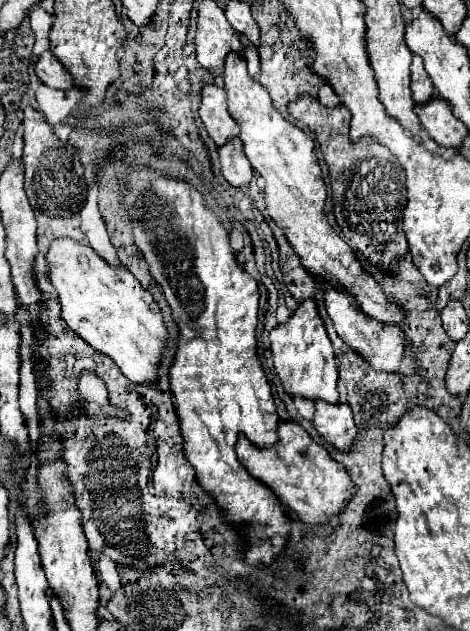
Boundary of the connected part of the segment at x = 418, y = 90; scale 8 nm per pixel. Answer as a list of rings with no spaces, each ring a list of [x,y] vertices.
[[[413,55],[411,63],[411,91],[415,103],[427,103],[431,97],[435,97],[435,87],[421,63],[421,57]]]

